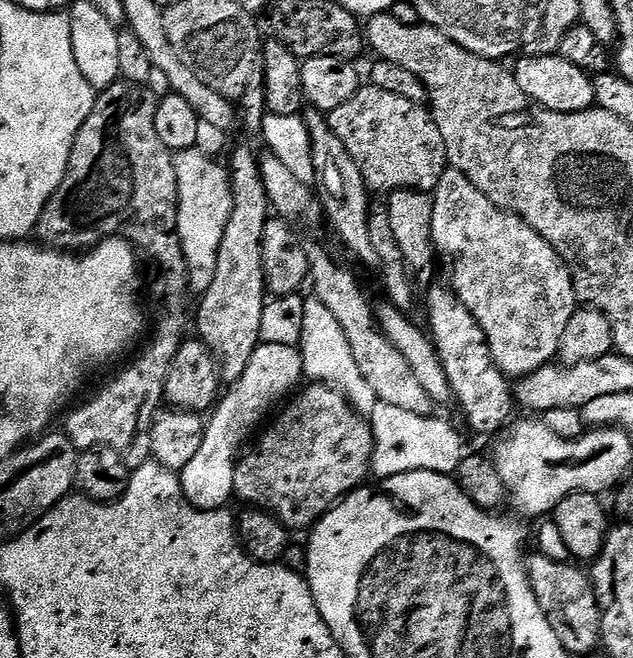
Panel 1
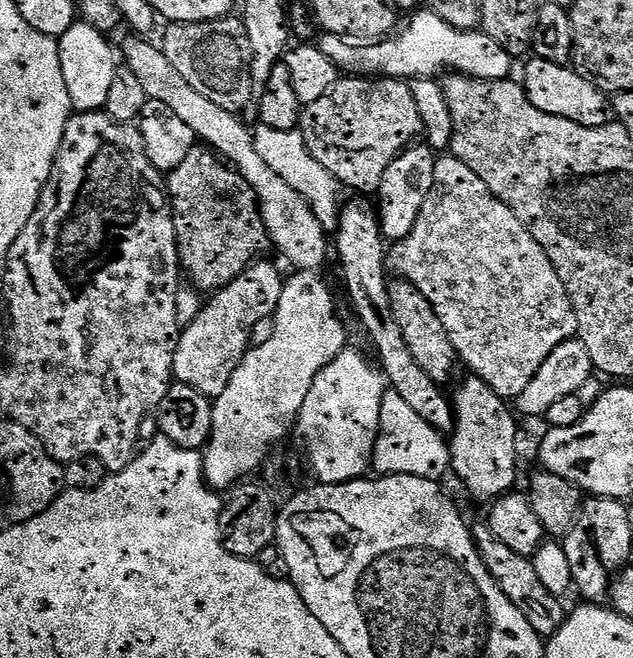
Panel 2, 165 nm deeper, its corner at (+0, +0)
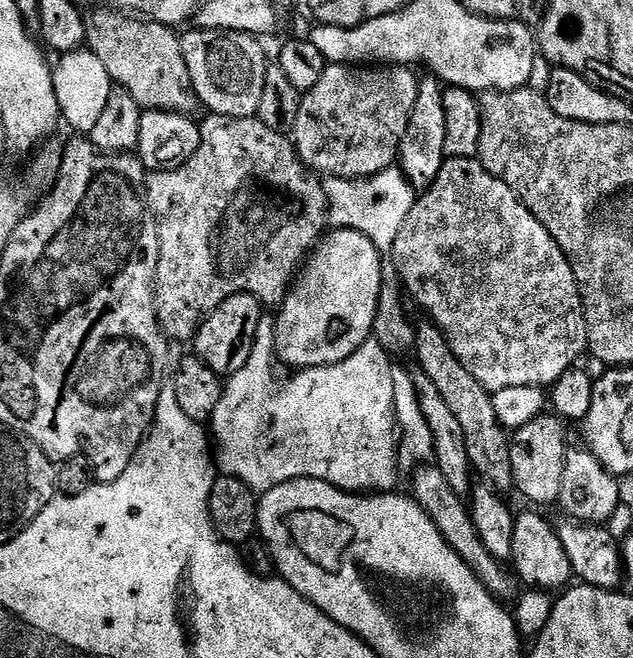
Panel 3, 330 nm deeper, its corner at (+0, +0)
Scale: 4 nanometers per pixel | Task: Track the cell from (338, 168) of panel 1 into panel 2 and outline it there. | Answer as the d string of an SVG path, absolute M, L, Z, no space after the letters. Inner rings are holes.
M352 199L356 200L349 204L347 201L340 208L339 223L334 229L334 252L340 255L340 266L344 270L344 282L348 286L352 306L369 340L376 347L379 367L391 391L399 394L425 422L430 422L430 426L442 433L451 433L456 427L453 401L449 397L447 400L445 389L436 384L434 378L418 366L418 362L414 362L414 354L410 354L410 346L406 346L406 338L402 338L402 330L398 330L398 322L394 322L394 310L390 310L390 272L386 267L386 241L384 231L380 229L377 209L364 201L367 199Z

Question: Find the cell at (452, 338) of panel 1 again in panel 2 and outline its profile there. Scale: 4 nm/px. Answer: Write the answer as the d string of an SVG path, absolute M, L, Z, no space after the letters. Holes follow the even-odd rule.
M477 376L465 377L454 395L456 427L450 433L450 472L464 483L474 499L491 502L517 487L516 420L509 401L494 394Z

